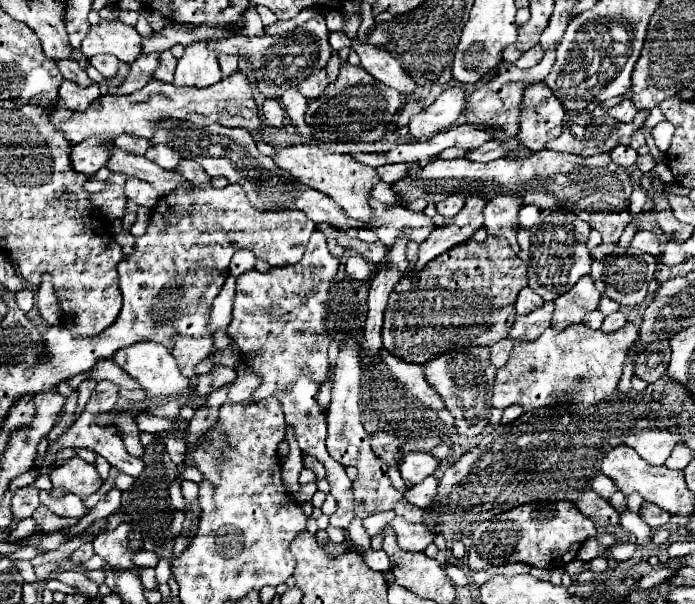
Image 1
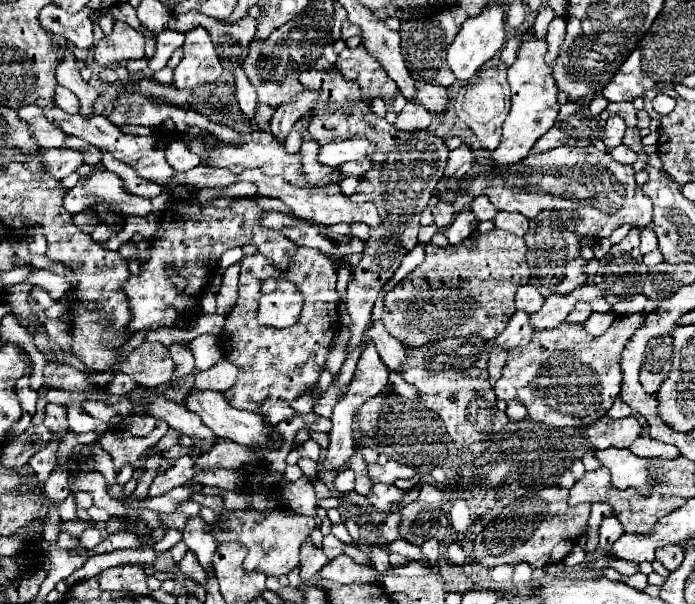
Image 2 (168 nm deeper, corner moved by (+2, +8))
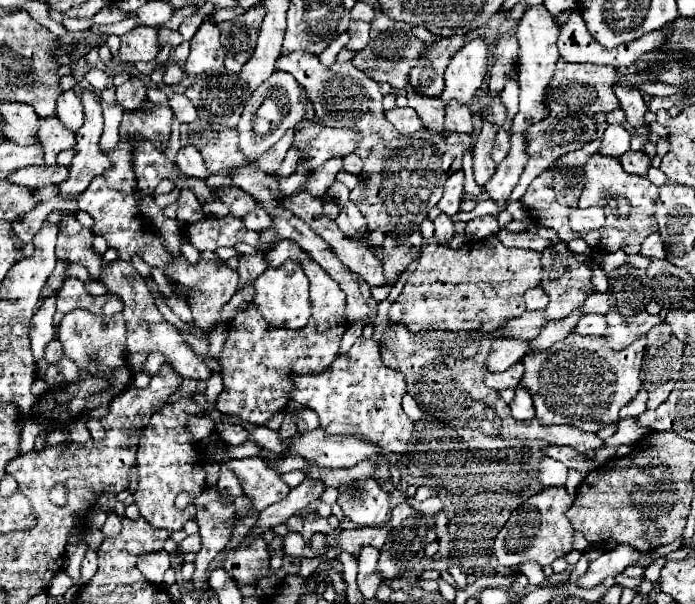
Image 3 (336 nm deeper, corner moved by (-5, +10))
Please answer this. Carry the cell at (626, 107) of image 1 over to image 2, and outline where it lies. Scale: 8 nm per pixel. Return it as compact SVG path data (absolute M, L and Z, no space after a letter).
M612 116L608 118L606 126L604 126L604 136L602 136L602 142L606 144L608 150L616 148L622 144L622 138L624 138L624 132L626 132L626 124L620 116Z

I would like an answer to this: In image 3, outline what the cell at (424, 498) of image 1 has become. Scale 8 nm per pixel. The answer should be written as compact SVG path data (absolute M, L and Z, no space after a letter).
M363 480L349 486L339 486L339 506L343 514L359 528L379 526L387 520L391 492L377 480Z

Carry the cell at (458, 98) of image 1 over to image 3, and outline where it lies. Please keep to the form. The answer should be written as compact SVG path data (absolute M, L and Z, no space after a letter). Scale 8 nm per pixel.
M395 106L393 110L385 112L387 120L401 132L401 134L413 134L417 130L421 130L421 118L417 118L417 112L413 108L399 108Z

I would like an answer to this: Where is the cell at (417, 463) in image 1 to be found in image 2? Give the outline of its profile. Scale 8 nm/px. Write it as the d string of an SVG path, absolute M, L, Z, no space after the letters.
M388 460L386 466L380 466L376 462L368 464L368 474L370 474L370 482L386 482L386 484L394 484L398 478L412 478L416 474L414 468L404 466L400 462Z

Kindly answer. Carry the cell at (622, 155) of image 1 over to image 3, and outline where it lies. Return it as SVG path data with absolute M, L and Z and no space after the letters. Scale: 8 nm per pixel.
M633 150L625 152L619 158L619 162L623 164L625 172L629 172L629 174L641 174L641 176L645 176L647 170L649 170L649 166L651 166L651 158L645 152L633 152Z

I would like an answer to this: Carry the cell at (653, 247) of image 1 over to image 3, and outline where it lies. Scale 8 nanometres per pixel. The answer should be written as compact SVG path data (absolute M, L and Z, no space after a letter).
M655 232L649 238L645 238L645 242L641 244L641 254L651 256L651 258L665 258L665 248L661 242L661 236Z

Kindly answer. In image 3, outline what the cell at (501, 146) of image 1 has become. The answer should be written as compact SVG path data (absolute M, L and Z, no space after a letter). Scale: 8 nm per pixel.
M459 170L457 174L451 174L451 178L445 182L445 190L443 190L443 198L439 200L439 210L449 214L449 216L455 216L459 212L459 204L465 196L465 190L463 190L463 184L465 184L465 174L463 170Z

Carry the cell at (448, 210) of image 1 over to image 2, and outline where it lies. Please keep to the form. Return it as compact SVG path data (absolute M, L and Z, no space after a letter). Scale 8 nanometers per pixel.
M442 200L432 208L432 214L434 214L434 224L442 230L446 228L450 222L452 222L452 216L454 216L454 206L452 204L442 204Z

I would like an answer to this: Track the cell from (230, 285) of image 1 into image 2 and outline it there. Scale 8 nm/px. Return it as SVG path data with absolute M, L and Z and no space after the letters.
M200 334L188 344L188 348L196 360L198 370L208 370L222 358L222 346L212 334Z

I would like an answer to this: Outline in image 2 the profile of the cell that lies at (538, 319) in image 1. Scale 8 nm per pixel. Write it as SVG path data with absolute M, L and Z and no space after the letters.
M516 312L516 314L510 318L506 330L504 330L500 336L496 336L496 338L492 340L492 344L508 352L508 350L512 350L512 348L516 348L516 346L526 346L526 344L530 342L532 332L534 332L534 330L530 328L530 314L526 314L526 312Z

